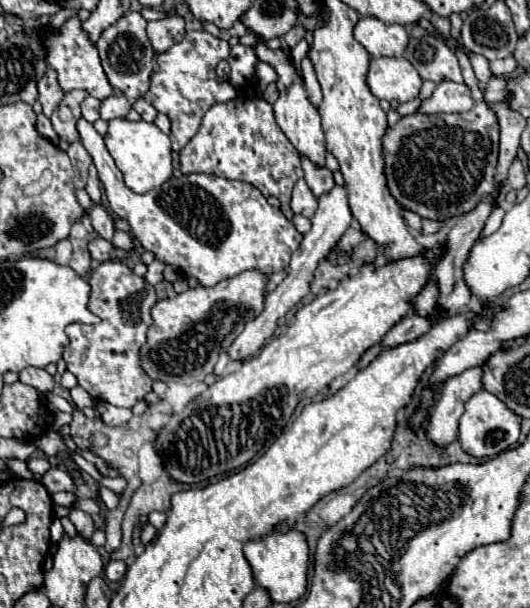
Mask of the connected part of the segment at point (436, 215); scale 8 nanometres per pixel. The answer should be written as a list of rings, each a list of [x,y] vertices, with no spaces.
[[[485,100],[475,102],[473,112],[469,114],[413,114],[403,116],[395,126],[387,128],[383,136],[383,160],[385,160],[385,178],[391,196],[399,206],[419,214],[429,220],[447,220],[457,214],[471,212],[483,194],[495,190],[495,166],[499,154],[499,124],[497,114],[489,108]]]

